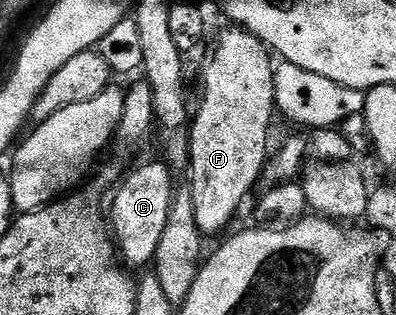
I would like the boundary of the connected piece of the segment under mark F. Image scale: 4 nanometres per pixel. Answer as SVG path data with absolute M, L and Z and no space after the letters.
M228 25L216 39L212 56L204 63L200 79L204 82L204 96L200 108L194 111L190 123L190 172L192 171L192 200L196 224L201 235L211 237L224 231L232 223L236 210L252 191L252 186L261 182L264 164L270 158L268 151L268 130L274 116L274 59L268 46L243 27Z

